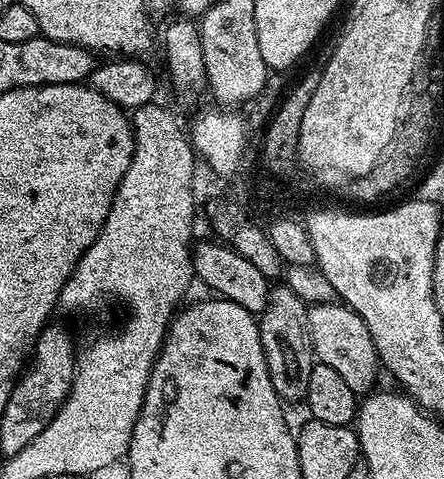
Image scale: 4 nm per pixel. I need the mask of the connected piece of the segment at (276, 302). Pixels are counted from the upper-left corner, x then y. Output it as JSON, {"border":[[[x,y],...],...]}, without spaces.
{"border":[[[270,288],[269,300],[259,314],[259,324],[263,355],[267,359],[267,371],[271,375],[271,387],[275,387],[282,402],[304,402],[307,383],[311,379],[311,371],[315,364],[307,305],[289,288]]]}

